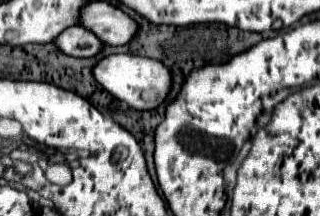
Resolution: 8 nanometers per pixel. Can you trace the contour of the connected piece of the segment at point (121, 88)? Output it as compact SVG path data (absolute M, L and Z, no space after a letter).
M130 53L104 57L94 67L94 77L118 101L124 101L132 109L138 109L138 111L158 109L164 103L164 99L168 97L170 87L172 87L172 73L162 61L150 59L150 57L140 57L140 55L130 55Z

